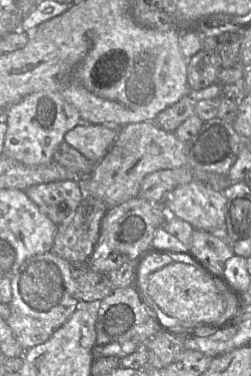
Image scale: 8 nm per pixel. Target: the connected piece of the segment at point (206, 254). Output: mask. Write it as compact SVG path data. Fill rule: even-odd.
M199 229L193 230L190 250L200 263L222 279L225 264L234 255L231 243L220 233Z

